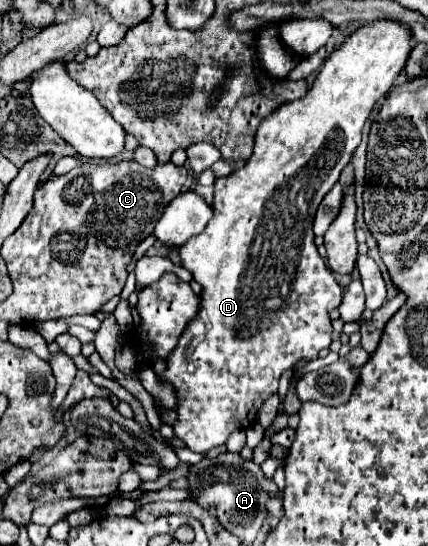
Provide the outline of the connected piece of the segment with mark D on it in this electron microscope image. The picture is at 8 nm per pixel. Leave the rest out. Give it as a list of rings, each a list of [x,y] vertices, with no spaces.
[[[382,19],[382,21],[372,21],[356,31],[352,31],[346,41],[336,47],[330,57],[324,61],[324,67],[320,69],[320,73],[316,75],[312,87],[308,89],[306,97],[284,103],[282,107],[278,107],[272,115],[268,115],[258,131],[256,131],[256,143],[254,143],[254,153],[252,157],[246,161],[246,165],[242,169],[236,169],[232,175],[220,177],[216,179],[214,185],[214,203],[212,207],[216,209],[216,217],[212,217],[212,221],[208,223],[208,229],[204,229],[204,233],[200,233],[200,237],[192,237],[192,241],[188,241],[188,245],[180,247],[180,259],[182,265],[186,269],[192,271],[194,279],[204,287],[200,299],[202,299],[202,309],[198,313],[198,317],[194,321],[190,321],[188,329],[182,333],[180,343],[176,345],[176,349],[172,351],[172,355],[168,357],[168,369],[164,375],[160,375],[162,381],[170,381],[176,391],[178,391],[178,423],[174,425],[176,437],[180,437],[188,449],[196,451],[196,453],[206,453],[212,447],[224,445],[226,439],[230,437],[230,433],[234,433],[236,429],[248,429],[256,417],[258,411],[262,407],[262,403],[278,391],[278,379],[286,369],[292,369],[300,359],[316,359],[318,351],[330,345],[330,335],[332,335],[332,319],[330,319],[330,311],[340,307],[342,301],[342,287],[336,283],[332,271],[326,267],[324,259],[320,257],[316,245],[314,245],[314,233],[312,233],[312,223],[314,223],[314,213],[322,201],[322,197],[328,193],[328,189],[332,189],[332,185],[338,181],[340,171],[350,163],[352,153],[356,151],[356,147],[360,145],[360,133],[362,127],[370,115],[370,111],[374,109],[374,105],[390,91],[390,87],[394,85],[394,81],[398,79],[398,75],[404,71],[406,61],[410,57],[412,51],[412,31],[408,29],[408,25],[402,25],[396,19]]]

